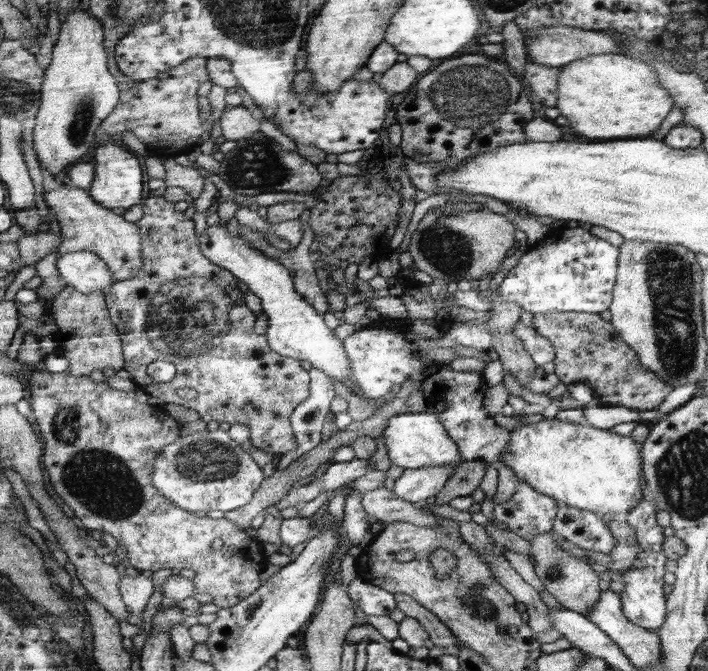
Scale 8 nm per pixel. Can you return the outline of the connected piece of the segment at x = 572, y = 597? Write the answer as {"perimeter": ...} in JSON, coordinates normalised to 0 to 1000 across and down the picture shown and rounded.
{"perimeter":[[[778,791],[757,799],[750,806],[747,821],[753,838],[756,838],[756,854],[766,866],[771,881],[780,887],[791,903],[829,918],[829,912],[839,909],[839,900],[847,896],[847,876],[845,876],[847,858],[836,849],[831,836],[825,838],[825,835],[808,829],[805,823],[797,823],[791,814],[785,814],[785,808],[782,808],[785,800],[787,796]]]}

